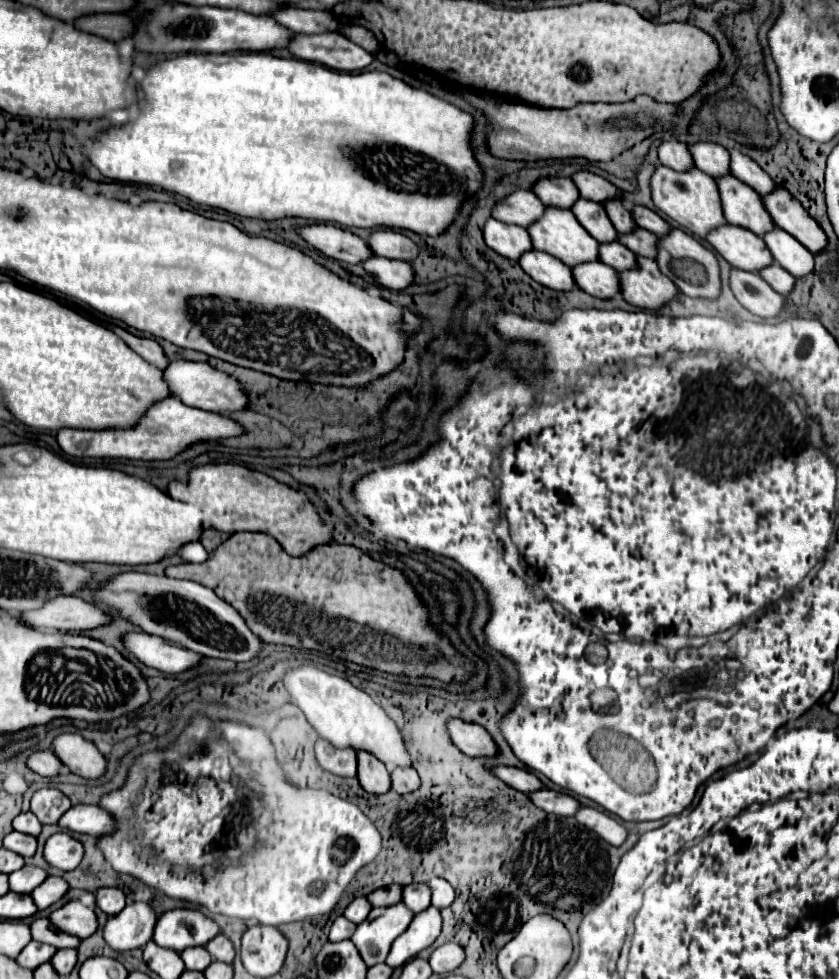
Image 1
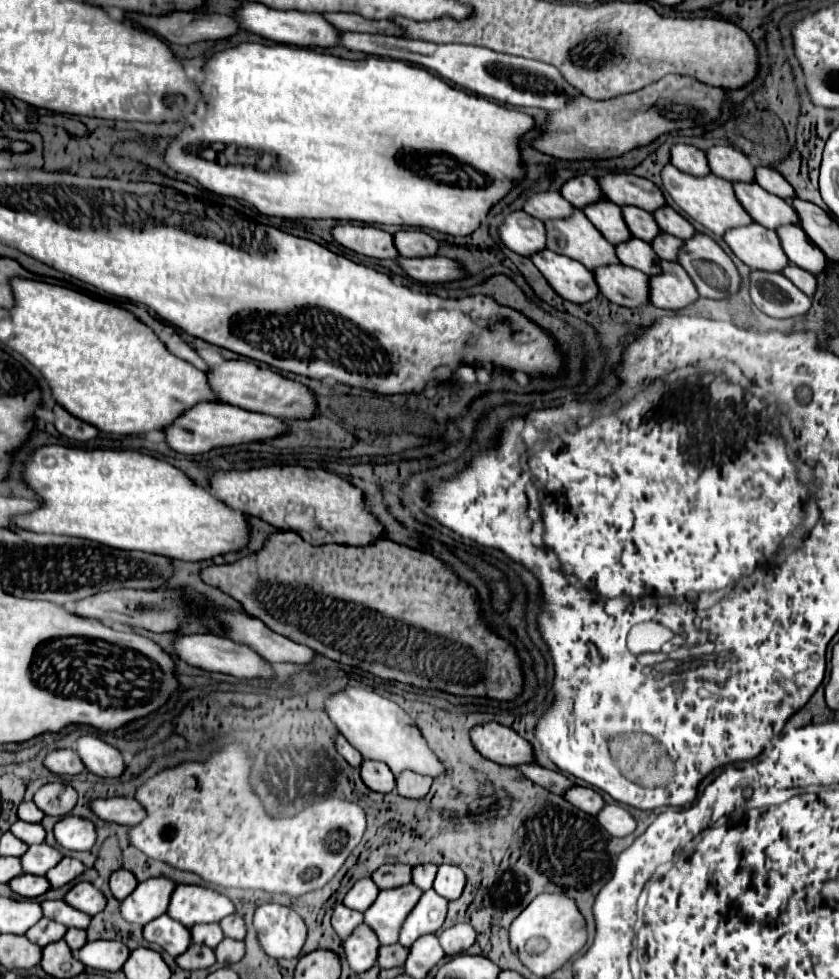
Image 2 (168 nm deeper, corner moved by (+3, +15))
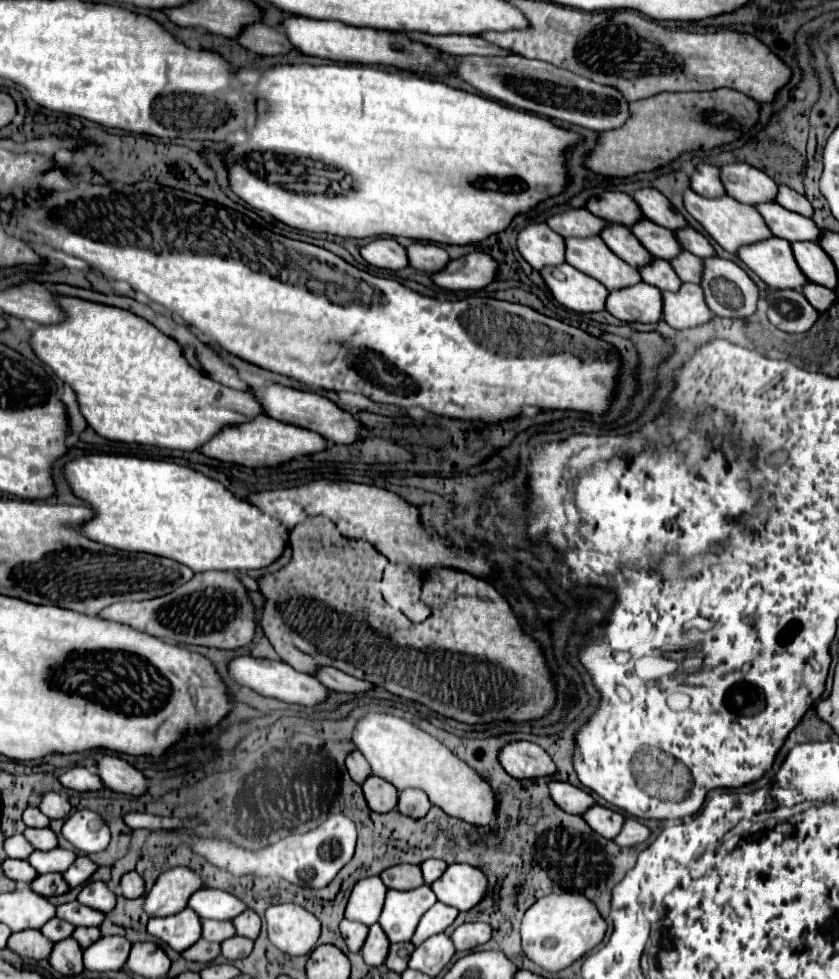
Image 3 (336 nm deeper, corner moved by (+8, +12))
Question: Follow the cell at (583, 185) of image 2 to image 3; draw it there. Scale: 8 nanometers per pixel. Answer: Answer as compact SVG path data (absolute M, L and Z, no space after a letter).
M604 192L598 198L590 198L586 202L586 210L602 220L624 226L632 226L636 220L642 218L642 212L640 208L636 208L634 200L630 200L628 194L622 192Z

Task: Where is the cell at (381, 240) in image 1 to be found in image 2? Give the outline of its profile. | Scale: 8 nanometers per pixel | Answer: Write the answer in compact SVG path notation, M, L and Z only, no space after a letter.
M403 229L395 233L395 247L401 253L401 257L433 257L437 255L439 243L419 229Z

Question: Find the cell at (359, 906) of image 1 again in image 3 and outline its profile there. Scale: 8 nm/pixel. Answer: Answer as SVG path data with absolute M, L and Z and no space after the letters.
M378 876L358 880L346 904L346 914L344 914L346 920L372 926L380 916L384 896L386 896L386 886L382 884L382 880L378 880Z

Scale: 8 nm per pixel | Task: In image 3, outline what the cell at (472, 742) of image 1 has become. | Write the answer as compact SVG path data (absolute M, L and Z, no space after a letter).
M510 742L504 744L498 752L500 766L512 778L536 778L536 776L550 776L556 772L554 762L550 756L534 742Z

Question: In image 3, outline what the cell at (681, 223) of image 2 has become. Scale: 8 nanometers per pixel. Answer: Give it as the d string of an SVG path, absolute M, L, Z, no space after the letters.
M688 226L688 228L678 228L678 230L674 232L674 236L676 236L678 244L680 244L684 250L688 250L688 252L700 256L700 258L716 254L714 248L710 246L710 242L708 242L700 232L696 232L696 230L690 228L690 226Z

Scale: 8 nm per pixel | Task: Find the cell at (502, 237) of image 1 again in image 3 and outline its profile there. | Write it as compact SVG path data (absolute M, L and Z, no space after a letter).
M526 224L516 238L518 252L536 270L564 262L564 238L546 224Z

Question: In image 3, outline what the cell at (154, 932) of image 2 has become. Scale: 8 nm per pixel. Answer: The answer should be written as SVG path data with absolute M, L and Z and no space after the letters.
M190 908L166 918L150 918L148 934L168 944L176 952L184 952L200 940L200 918Z

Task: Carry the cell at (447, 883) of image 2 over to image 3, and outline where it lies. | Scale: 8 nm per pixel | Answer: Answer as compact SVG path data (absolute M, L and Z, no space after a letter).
M452 864L430 888L440 902L458 910L468 910L480 900L480 896L484 896L486 880L480 870L468 864Z

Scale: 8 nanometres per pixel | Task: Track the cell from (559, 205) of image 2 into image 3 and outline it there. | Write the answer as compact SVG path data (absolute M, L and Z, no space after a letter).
M578 208L578 210L566 210L560 214L554 214L546 220L546 224L558 232L560 236L594 236L600 234L600 228L604 228L604 220L598 216L592 216L588 210Z

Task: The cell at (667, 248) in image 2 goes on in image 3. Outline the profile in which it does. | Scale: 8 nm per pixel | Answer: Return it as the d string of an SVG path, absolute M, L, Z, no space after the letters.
M682 250L676 258L670 260L670 266L678 274L682 282L700 282L700 270L702 270L702 260L686 250Z

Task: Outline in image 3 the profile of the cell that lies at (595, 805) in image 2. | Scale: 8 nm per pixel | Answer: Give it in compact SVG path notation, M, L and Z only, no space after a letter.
M598 804L588 808L582 818L588 822L588 826L594 832L598 832L600 836L610 838L610 840L616 836L616 832L620 832L620 822L624 822L622 814L618 814L618 812L610 810L610 808L598 806Z

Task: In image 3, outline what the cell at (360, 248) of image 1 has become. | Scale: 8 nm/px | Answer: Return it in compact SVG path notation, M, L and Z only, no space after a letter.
M376 238L360 248L360 256L378 268L400 270L408 264L406 250L394 238Z

